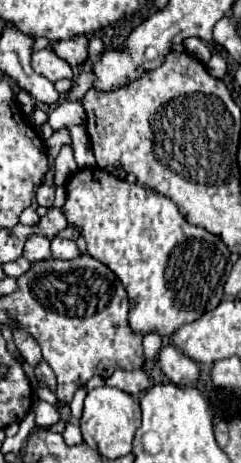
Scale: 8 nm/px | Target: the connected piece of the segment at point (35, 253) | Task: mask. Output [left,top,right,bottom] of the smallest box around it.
[23,236,51,262]

